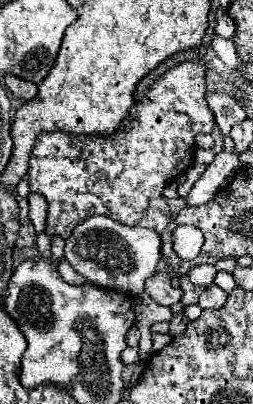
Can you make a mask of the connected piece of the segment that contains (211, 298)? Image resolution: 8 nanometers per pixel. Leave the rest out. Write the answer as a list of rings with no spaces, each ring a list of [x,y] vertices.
[[[213,283],[203,289],[203,293],[199,297],[199,307],[201,309],[221,309],[225,305],[225,301],[227,301],[227,293]]]

